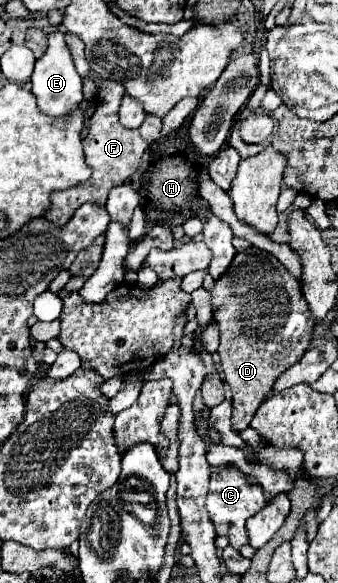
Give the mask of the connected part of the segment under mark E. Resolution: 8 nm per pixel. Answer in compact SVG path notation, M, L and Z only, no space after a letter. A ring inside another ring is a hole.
M60 31L48 35L48 49L36 61L36 67L32 73L32 93L36 95L38 109L46 115L52 115L52 117L68 115L82 101L82 77L76 73L76 67L72 63L72 55L70 55L66 41L64 41L64 35Z

